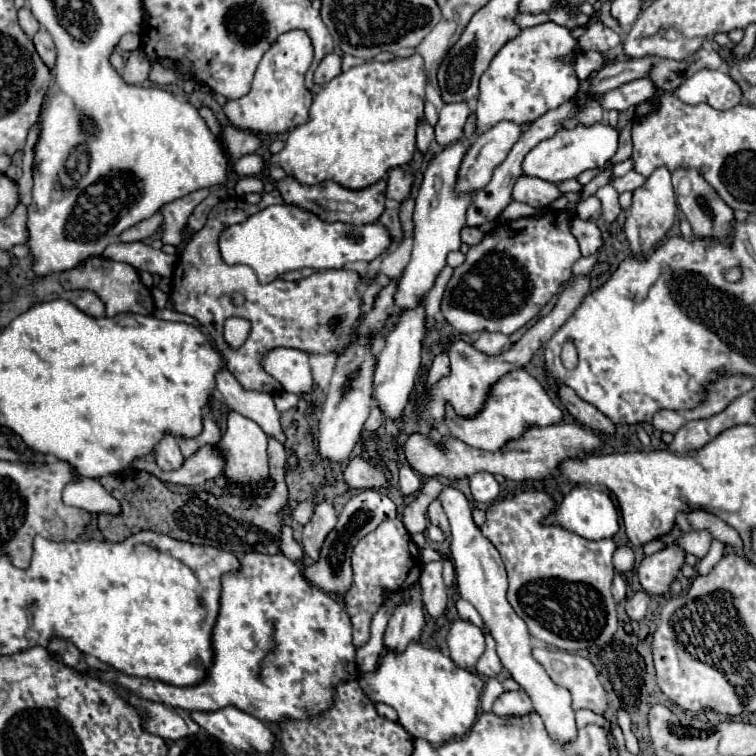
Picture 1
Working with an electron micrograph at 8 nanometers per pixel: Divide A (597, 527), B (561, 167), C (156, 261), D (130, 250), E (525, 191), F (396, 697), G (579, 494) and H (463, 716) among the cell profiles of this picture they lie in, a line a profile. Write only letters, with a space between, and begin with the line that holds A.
A G
B
C D
E
F H

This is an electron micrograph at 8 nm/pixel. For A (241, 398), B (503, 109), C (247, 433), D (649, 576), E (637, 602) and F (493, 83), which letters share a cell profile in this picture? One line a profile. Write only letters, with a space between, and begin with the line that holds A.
A
B F
C
D
E

